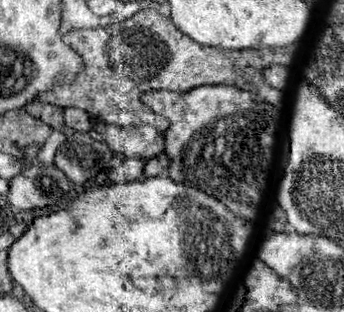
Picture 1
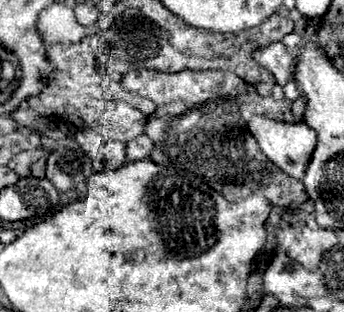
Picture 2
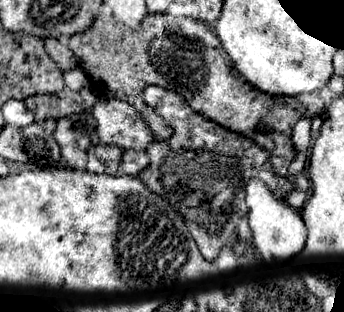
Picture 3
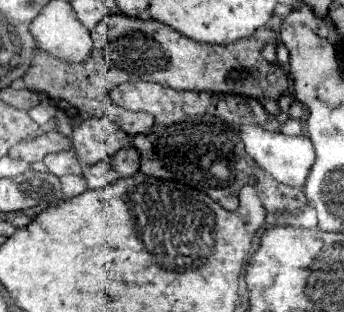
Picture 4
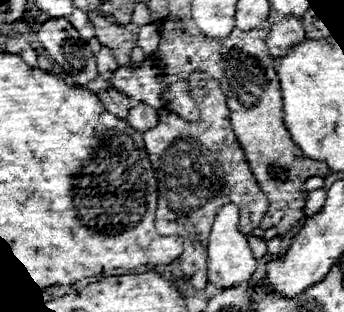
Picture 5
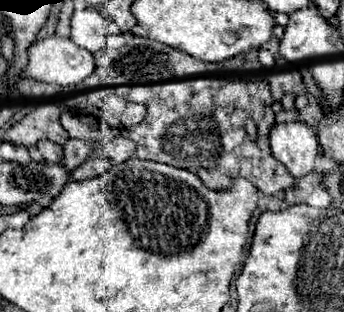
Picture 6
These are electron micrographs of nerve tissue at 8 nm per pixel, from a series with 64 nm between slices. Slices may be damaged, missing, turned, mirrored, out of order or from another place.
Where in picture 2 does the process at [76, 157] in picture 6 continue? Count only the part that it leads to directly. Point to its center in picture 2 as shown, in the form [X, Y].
[111, 121]

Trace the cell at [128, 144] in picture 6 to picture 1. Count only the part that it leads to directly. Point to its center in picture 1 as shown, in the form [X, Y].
[159, 166]

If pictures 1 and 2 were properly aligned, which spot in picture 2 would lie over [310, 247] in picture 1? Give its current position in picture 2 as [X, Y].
[337, 245]

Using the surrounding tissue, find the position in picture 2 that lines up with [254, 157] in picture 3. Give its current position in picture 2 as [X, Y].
[241, 93]

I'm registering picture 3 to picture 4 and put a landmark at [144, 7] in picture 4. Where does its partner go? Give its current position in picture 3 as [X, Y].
[208, 19]

